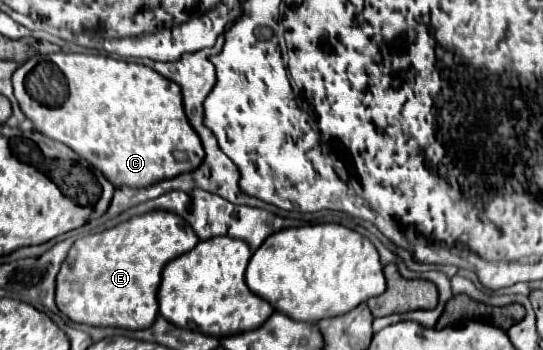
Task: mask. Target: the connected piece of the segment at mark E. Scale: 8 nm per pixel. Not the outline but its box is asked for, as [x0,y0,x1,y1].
[57,210,199,330]

